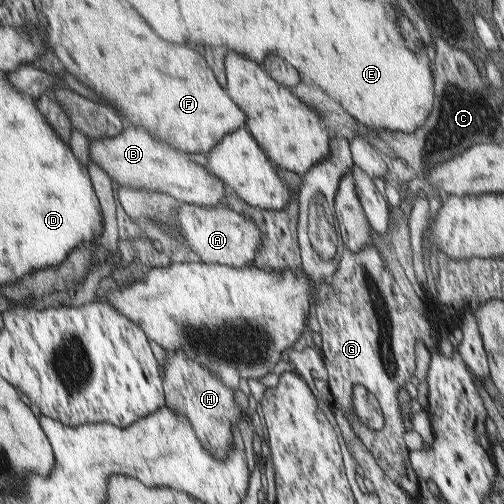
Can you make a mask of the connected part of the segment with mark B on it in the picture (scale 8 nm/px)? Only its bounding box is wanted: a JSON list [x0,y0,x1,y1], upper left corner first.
[89,126,229,208]

